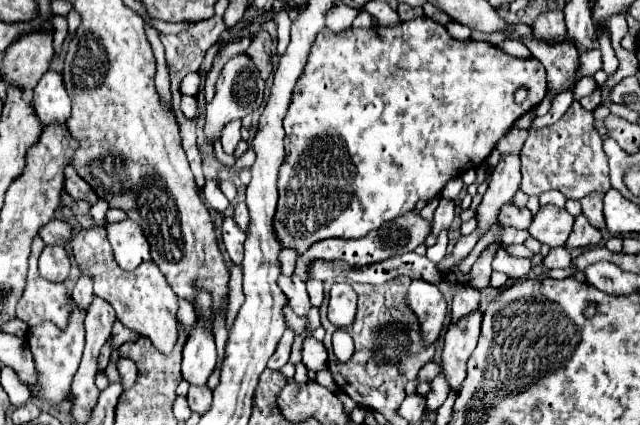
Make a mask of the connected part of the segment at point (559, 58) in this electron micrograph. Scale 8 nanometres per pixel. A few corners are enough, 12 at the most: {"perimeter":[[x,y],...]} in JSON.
{"perimeter":[[512,24],[548,74],[554,94],[576,84],[574,44],[548,46],[530,38],[526,24]]}

